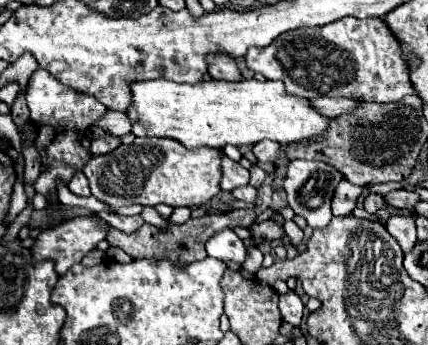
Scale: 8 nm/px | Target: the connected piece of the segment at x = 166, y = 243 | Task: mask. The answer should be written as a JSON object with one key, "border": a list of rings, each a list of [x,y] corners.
{"border":[[[269,171],[267,173],[267,179],[265,183],[258,188],[258,197],[256,201],[256,208],[253,209],[239,209],[239,211],[229,211],[225,215],[203,215],[201,219],[189,219],[185,225],[173,225],[169,223],[169,227],[165,231],[153,227],[153,225],[143,225],[141,229],[137,229],[135,233],[119,233],[117,229],[109,227],[107,231],[107,237],[105,241],[111,245],[111,247],[119,247],[123,249],[127,255],[131,255],[133,259],[143,259],[143,257],[155,257],[155,259],[169,259],[171,263],[175,265],[187,265],[187,263],[193,263],[197,259],[205,259],[207,253],[205,253],[205,241],[221,231],[221,229],[233,229],[233,227],[249,227],[255,217],[263,213],[270,207],[272,202],[272,183],[275,179],[275,171]]]}

